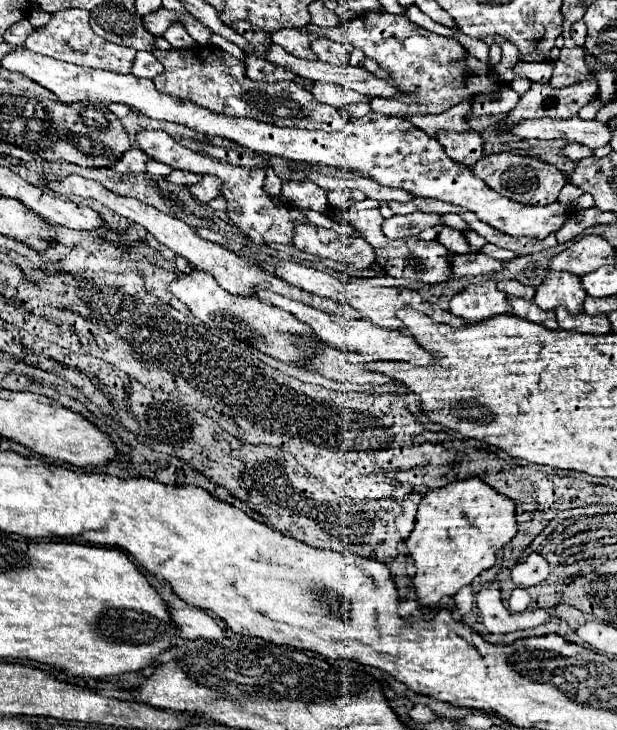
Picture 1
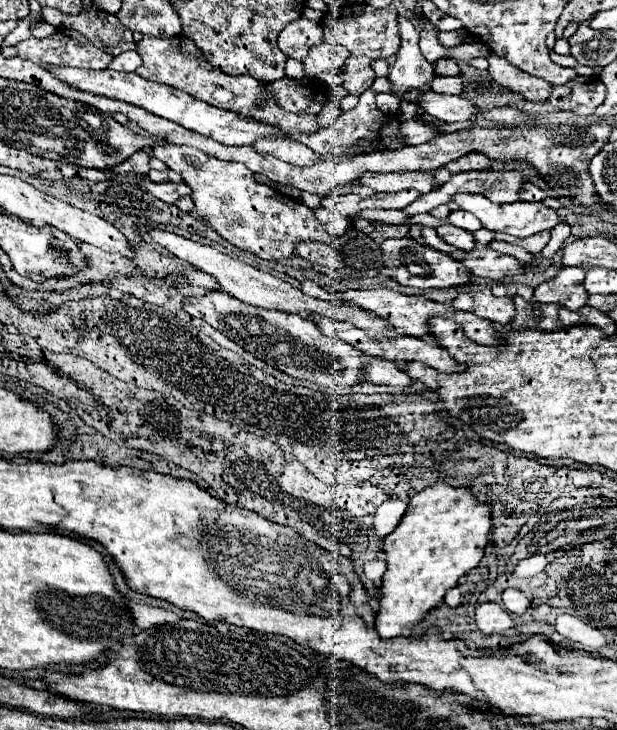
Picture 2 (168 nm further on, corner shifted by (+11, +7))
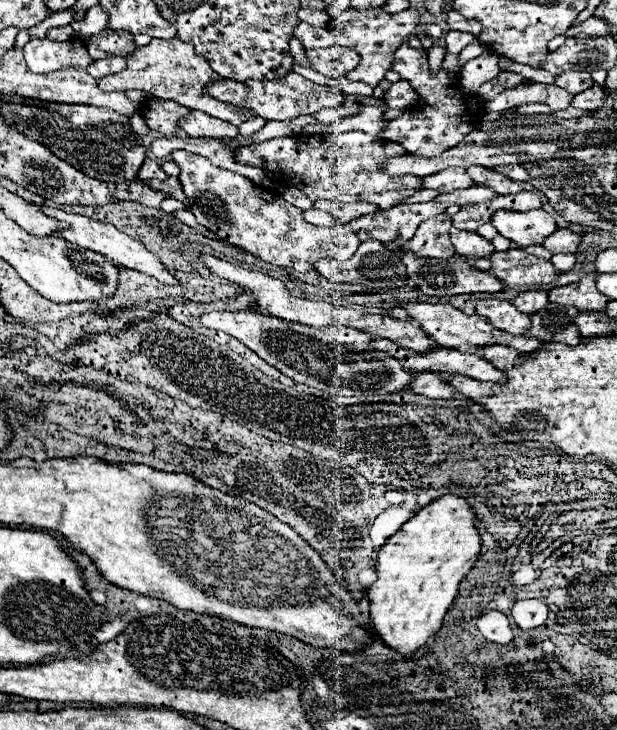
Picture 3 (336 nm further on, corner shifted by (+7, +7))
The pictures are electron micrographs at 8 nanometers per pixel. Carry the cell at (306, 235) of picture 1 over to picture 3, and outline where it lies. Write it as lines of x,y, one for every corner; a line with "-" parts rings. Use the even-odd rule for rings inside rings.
365,240
359,244
357,252
345,260
339,262
335,258
323,258
315,264
315,270
333,280
333,282
357,282
367,286
369,290
383,290
383,288
399,288
405,284
407,276
405,276
405,266
401,264
401,252
399,250
387,250
381,242
377,240

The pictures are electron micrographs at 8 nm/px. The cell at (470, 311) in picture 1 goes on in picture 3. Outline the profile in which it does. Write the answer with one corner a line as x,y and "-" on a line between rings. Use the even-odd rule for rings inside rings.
483,298
477,302
475,312
479,316
485,316
495,328
511,334
523,334
525,328
529,328
529,316
519,312
511,302
505,300

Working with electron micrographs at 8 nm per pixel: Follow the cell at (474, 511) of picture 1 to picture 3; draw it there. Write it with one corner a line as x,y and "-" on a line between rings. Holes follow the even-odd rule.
445,494
413,514
379,550
377,580
367,588
371,622
381,640
403,656
423,646
441,628
459,582
475,566
479,552
481,534
475,526
475,510
465,498

